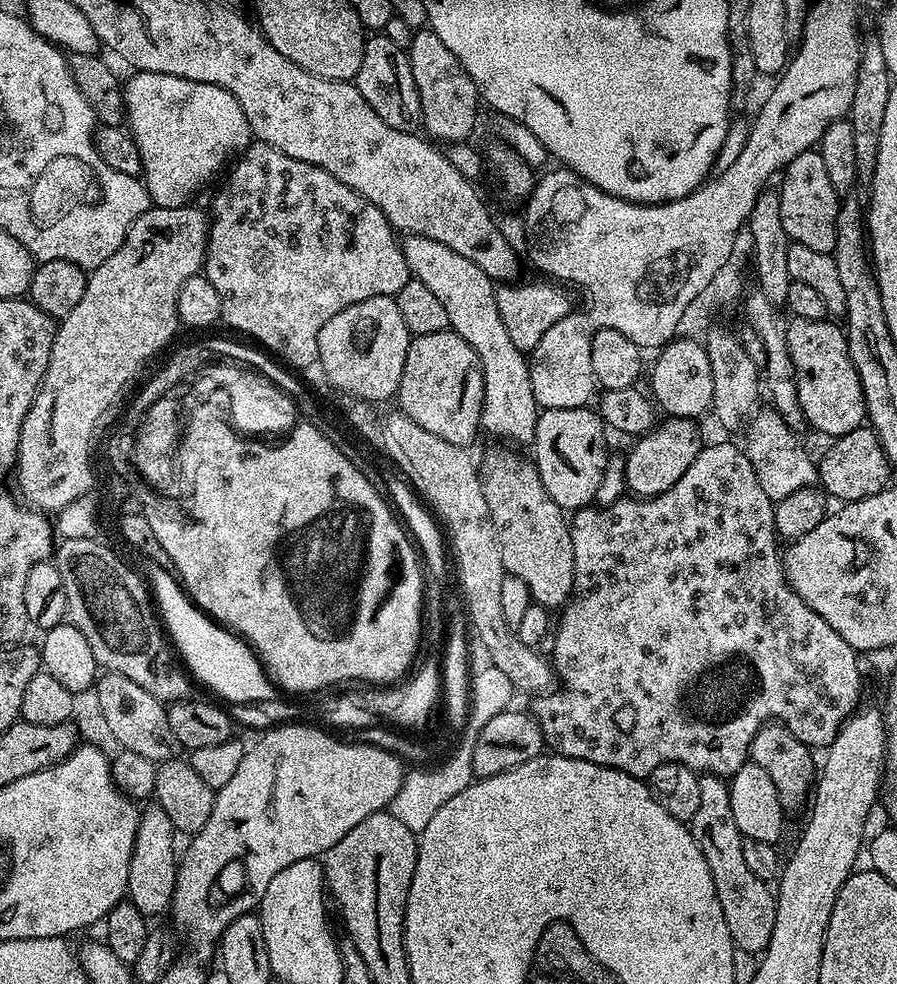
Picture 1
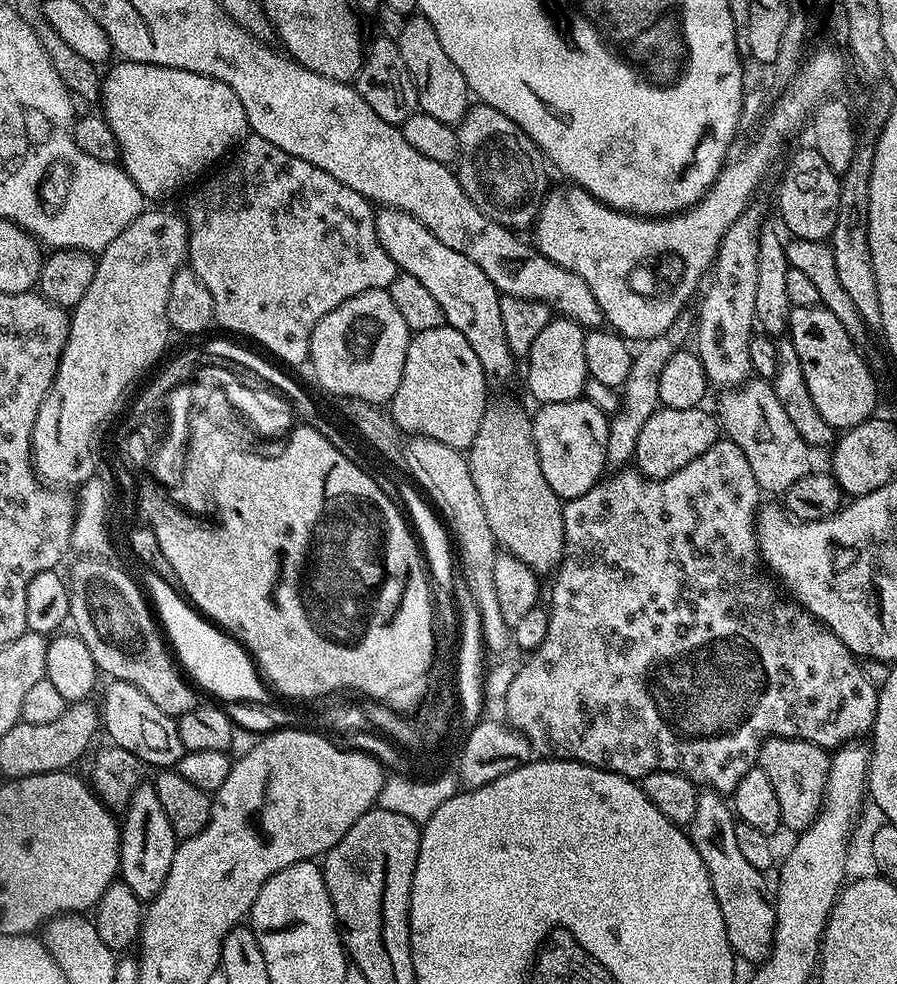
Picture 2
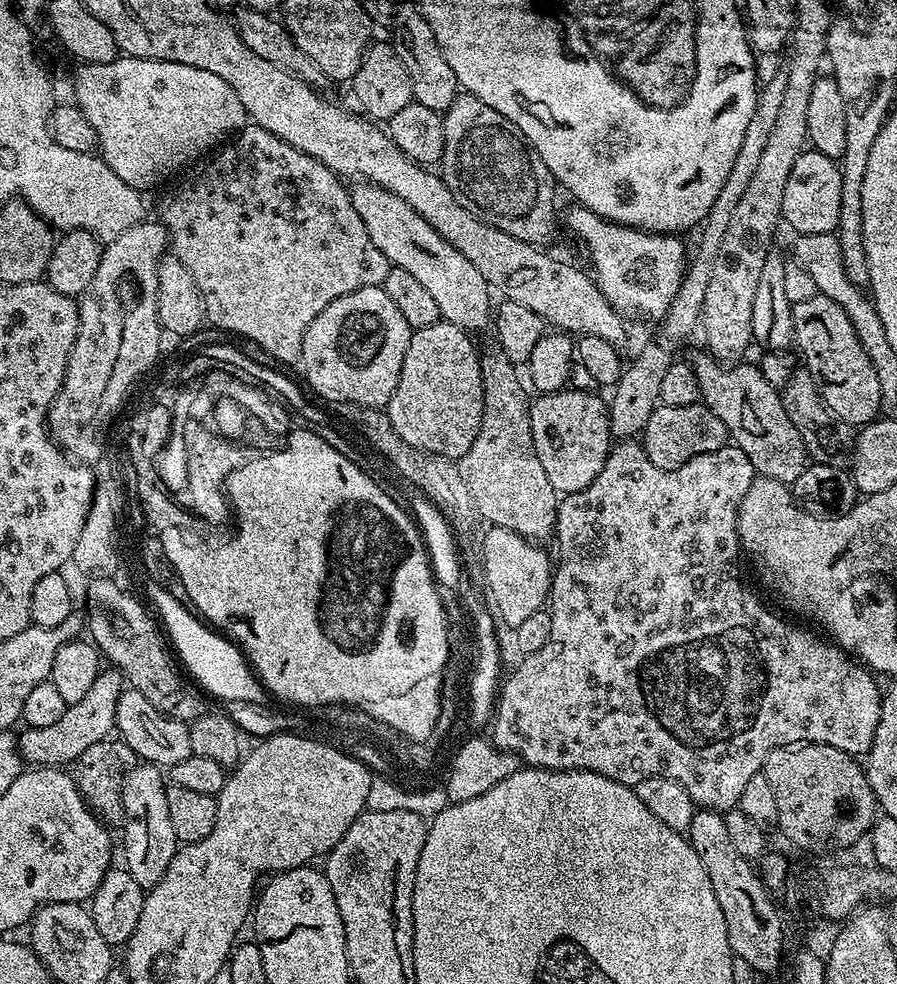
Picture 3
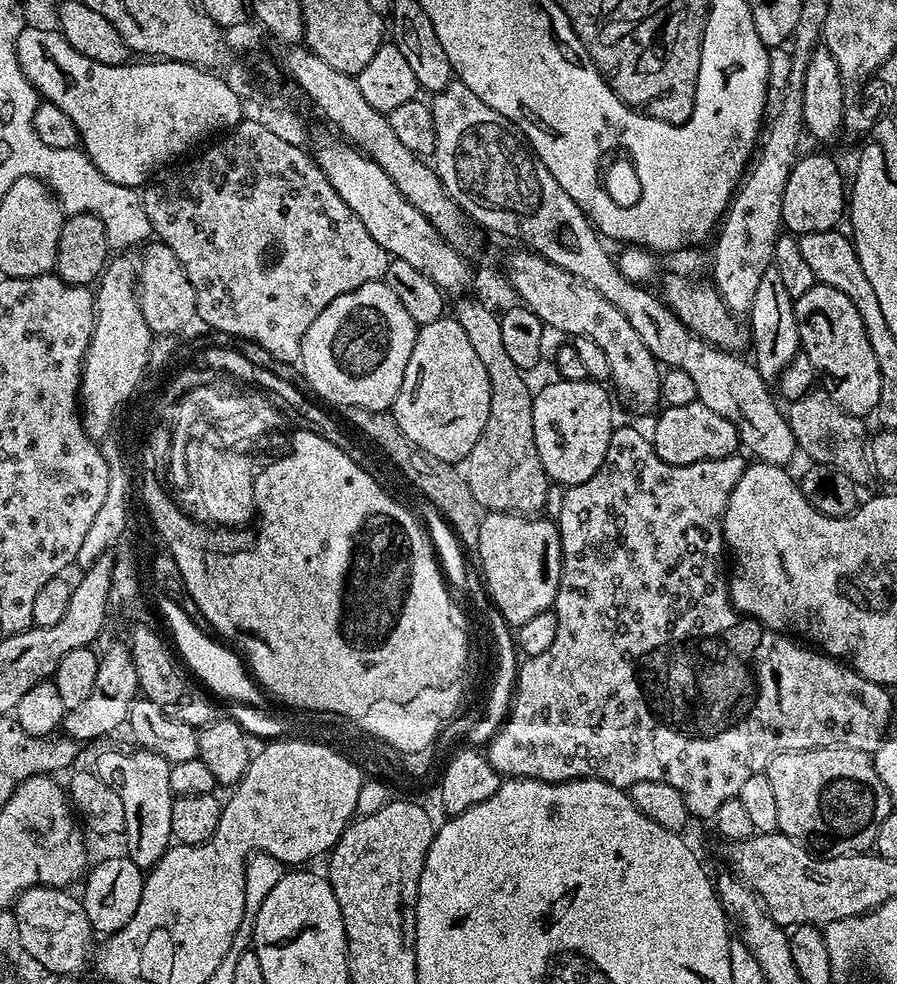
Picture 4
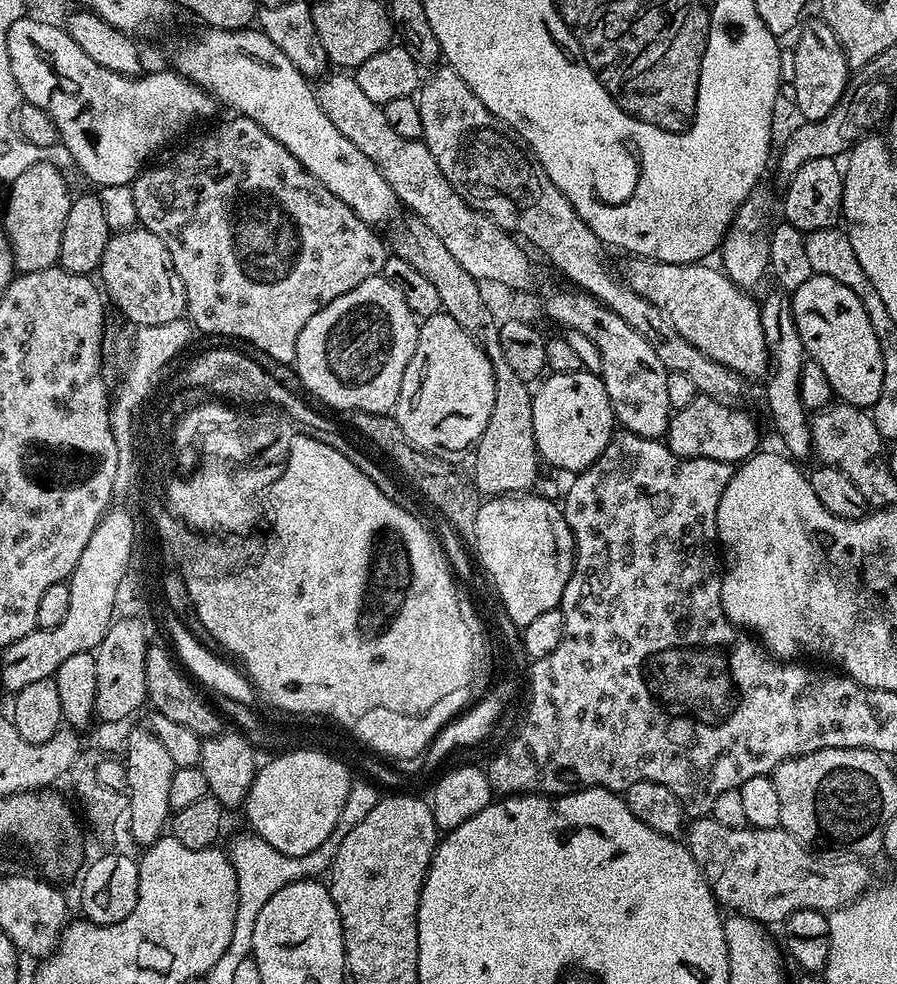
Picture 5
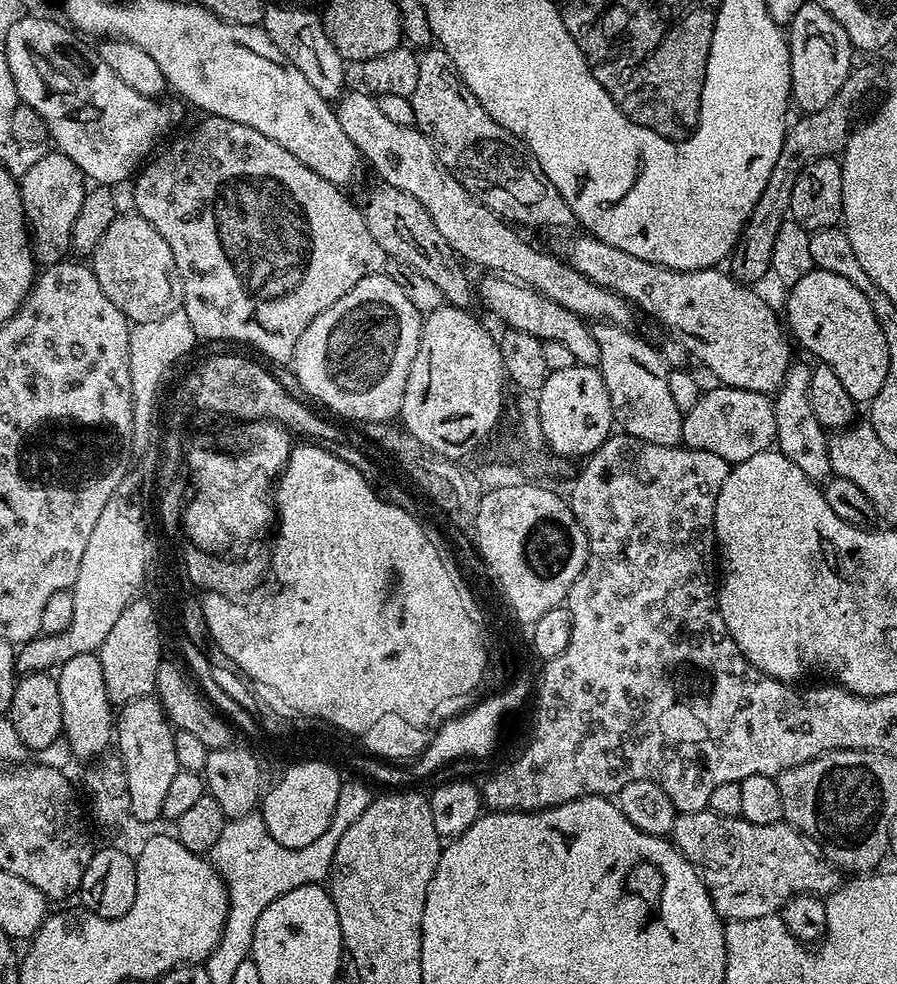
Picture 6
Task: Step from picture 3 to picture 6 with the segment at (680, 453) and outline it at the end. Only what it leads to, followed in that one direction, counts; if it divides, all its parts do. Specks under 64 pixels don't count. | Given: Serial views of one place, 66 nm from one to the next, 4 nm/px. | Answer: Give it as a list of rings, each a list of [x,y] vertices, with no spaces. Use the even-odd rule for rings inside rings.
[[[715,386],[705,391],[694,402],[689,412],[684,413],[682,426],[682,444],[685,448],[697,448],[710,454],[718,454],[729,466],[746,462],[746,458],[754,458],[754,454],[767,452],[776,442],[776,406],[771,395],[762,392],[751,392],[741,388]]]

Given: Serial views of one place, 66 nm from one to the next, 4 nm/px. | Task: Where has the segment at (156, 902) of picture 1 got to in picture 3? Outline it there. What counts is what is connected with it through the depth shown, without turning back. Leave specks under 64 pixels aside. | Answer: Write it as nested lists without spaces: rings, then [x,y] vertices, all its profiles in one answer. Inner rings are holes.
[[[140,762],[132,767],[136,767],[136,766],[137,768],[132,768],[129,770],[129,772],[127,769],[126,775],[123,777],[123,780],[122,780],[122,806],[124,807],[124,823],[122,825],[122,831],[124,831],[124,860],[122,860],[122,864],[123,864],[123,867],[127,868],[130,874],[134,874],[134,882],[138,882],[138,886],[142,886],[145,890],[147,890],[147,889],[153,888],[153,886],[155,886],[158,882],[162,882],[162,874],[166,874],[166,866],[170,866],[170,862],[174,858],[174,854],[176,853],[176,849],[178,847],[178,841],[177,841],[176,835],[174,834],[174,825],[172,825],[172,823],[170,822],[170,806],[166,806],[166,794],[168,793],[168,788],[166,787],[165,773],[161,771],[161,769],[157,767],[157,765],[154,765],[154,764],[145,764],[143,762]]]

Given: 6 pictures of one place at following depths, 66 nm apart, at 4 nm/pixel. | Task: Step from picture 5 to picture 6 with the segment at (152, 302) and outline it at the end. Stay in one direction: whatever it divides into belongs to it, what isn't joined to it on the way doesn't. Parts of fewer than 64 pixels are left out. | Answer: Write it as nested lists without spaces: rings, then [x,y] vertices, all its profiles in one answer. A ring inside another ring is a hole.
[[[135,210],[118,214],[114,222],[110,222],[110,230],[102,234],[98,246],[90,253],[90,267],[98,278],[98,286],[102,286],[102,294],[106,294],[132,324],[154,322],[166,318],[166,314],[181,311],[184,291],[174,254],[170,254],[166,238]]]

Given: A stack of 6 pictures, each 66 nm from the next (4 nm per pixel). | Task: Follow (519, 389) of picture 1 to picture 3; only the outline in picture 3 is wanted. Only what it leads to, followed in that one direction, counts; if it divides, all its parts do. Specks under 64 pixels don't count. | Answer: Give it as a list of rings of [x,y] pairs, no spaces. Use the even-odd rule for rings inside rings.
[[[360,182],[357,185],[357,188],[351,189],[354,210],[358,210],[363,224],[366,225],[366,230],[370,234],[370,242],[374,242],[374,246],[378,246],[382,254],[386,254],[389,265],[407,270],[433,296],[441,317],[447,323],[458,326],[469,334],[477,334],[476,332],[482,331],[487,324],[489,327],[494,320],[493,293],[488,287],[486,278],[482,278],[480,271],[475,268],[474,262],[470,262],[470,258],[466,258],[462,250],[454,250],[454,246],[450,246],[450,242],[446,242],[442,234],[438,234],[438,230],[434,230],[434,226],[426,222],[426,218],[422,218],[406,202],[402,202],[402,198],[390,194],[390,190],[367,182]]]

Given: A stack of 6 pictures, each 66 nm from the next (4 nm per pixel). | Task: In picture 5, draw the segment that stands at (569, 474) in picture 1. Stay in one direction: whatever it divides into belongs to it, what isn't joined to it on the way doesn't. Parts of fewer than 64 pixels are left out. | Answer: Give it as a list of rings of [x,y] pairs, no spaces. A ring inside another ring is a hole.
[[[595,372],[545,375],[532,393],[536,451],[545,465],[553,464],[567,474],[579,474],[606,450],[614,435],[614,417],[606,386]]]

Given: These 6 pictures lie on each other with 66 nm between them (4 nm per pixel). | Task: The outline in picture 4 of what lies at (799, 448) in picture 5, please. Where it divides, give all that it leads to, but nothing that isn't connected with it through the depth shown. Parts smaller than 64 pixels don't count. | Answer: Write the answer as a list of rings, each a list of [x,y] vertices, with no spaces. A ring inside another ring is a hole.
[[[774,266],[768,268],[766,274],[762,274],[762,279],[758,281],[752,310],[747,313],[746,320],[750,325],[750,348],[756,351],[754,363],[758,374],[762,374],[769,386],[775,385],[783,376],[786,366],[790,366],[796,353],[801,351],[801,347],[794,297],[786,290],[782,277]]]

